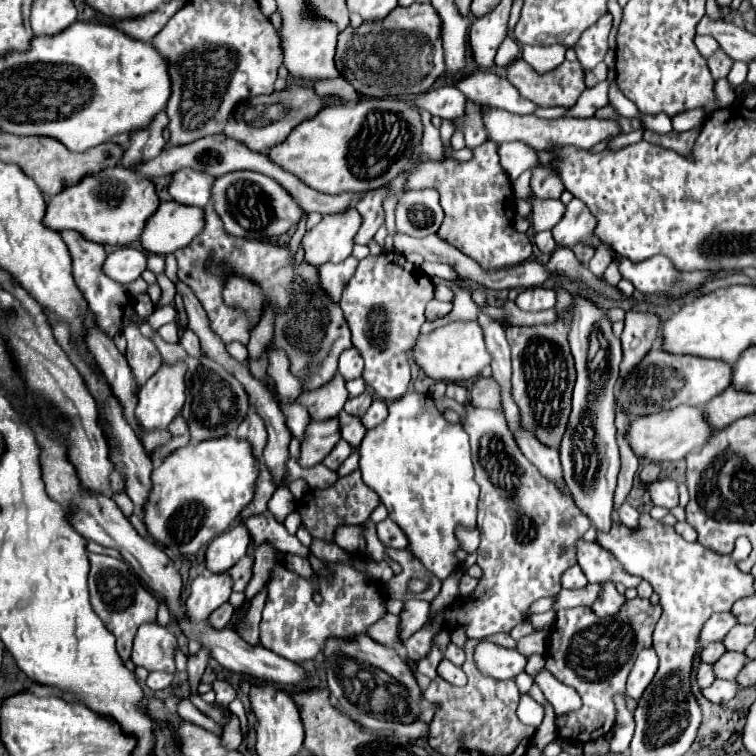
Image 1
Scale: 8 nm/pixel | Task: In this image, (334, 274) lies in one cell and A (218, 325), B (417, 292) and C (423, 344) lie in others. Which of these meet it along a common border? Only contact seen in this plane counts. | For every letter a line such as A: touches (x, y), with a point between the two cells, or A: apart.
A: touches (323, 287)
B: touches (348, 281)
C: apart

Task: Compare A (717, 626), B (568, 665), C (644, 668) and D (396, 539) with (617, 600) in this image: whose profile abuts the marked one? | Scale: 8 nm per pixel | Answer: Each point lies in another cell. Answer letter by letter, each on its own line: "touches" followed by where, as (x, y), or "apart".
A: apart
B: touches (610, 614)
C: apart
D: apart

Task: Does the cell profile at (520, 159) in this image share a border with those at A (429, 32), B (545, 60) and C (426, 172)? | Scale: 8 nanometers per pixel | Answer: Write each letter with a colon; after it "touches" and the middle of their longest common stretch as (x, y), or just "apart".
A: apart
B: apart
C: touches (501, 165)

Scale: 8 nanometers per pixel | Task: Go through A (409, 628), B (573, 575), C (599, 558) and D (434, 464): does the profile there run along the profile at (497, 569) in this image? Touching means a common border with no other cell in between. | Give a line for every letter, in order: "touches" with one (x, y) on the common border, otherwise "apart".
A: touches (415, 631)
B: touches (563, 573)
C: touches (576, 550)
D: touches (473, 471)

